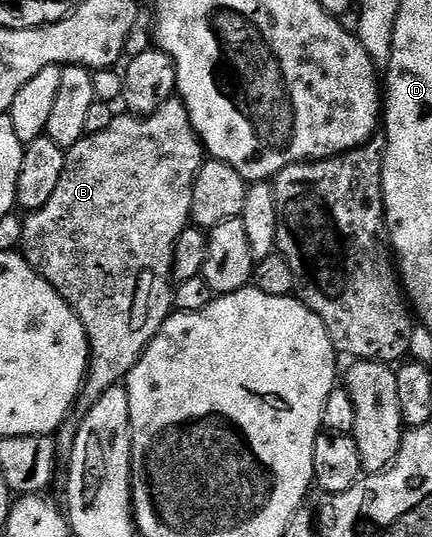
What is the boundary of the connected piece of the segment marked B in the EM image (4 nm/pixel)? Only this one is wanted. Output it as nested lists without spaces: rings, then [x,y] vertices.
[[[165,100],[159,110],[147,116],[133,116],[127,112],[121,113],[102,132],[85,134],[74,148],[66,151],[62,180],[58,180],[58,188],[54,188],[54,196],[40,210],[31,211],[24,218],[24,231],[20,246],[24,259],[40,273],[43,278],[54,287],[70,304],[70,308],[82,320],[84,331],[88,337],[88,374],[84,378],[84,389],[80,391],[78,406],[86,411],[100,399],[102,392],[112,386],[119,386],[128,377],[128,373],[138,364],[144,349],[154,340],[154,336],[162,328],[168,315],[174,310],[174,283],[172,281],[172,265],[174,264],[174,248],[178,244],[178,236],[190,225],[192,217],[192,201],[194,200],[194,180],[200,169],[204,167],[206,151],[200,142],[196,129],[192,126],[190,116],[186,112],[183,102],[179,100]]]

